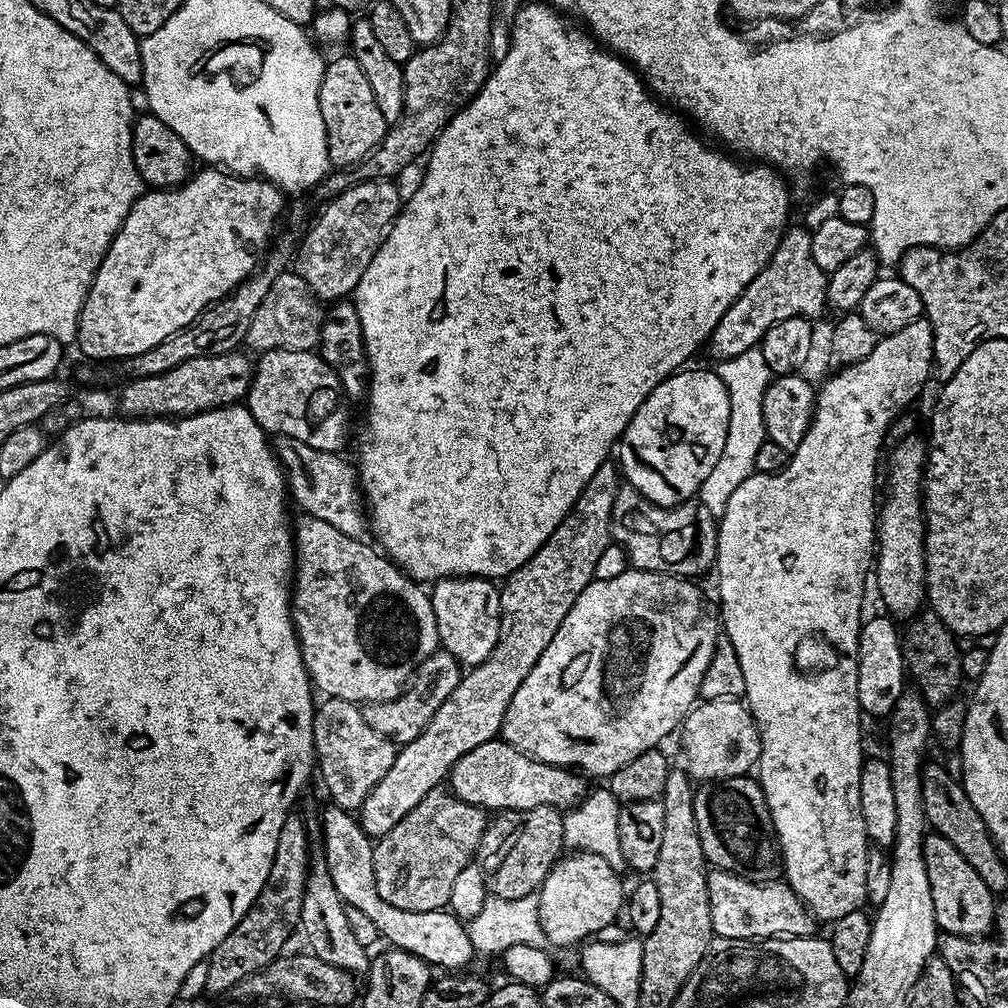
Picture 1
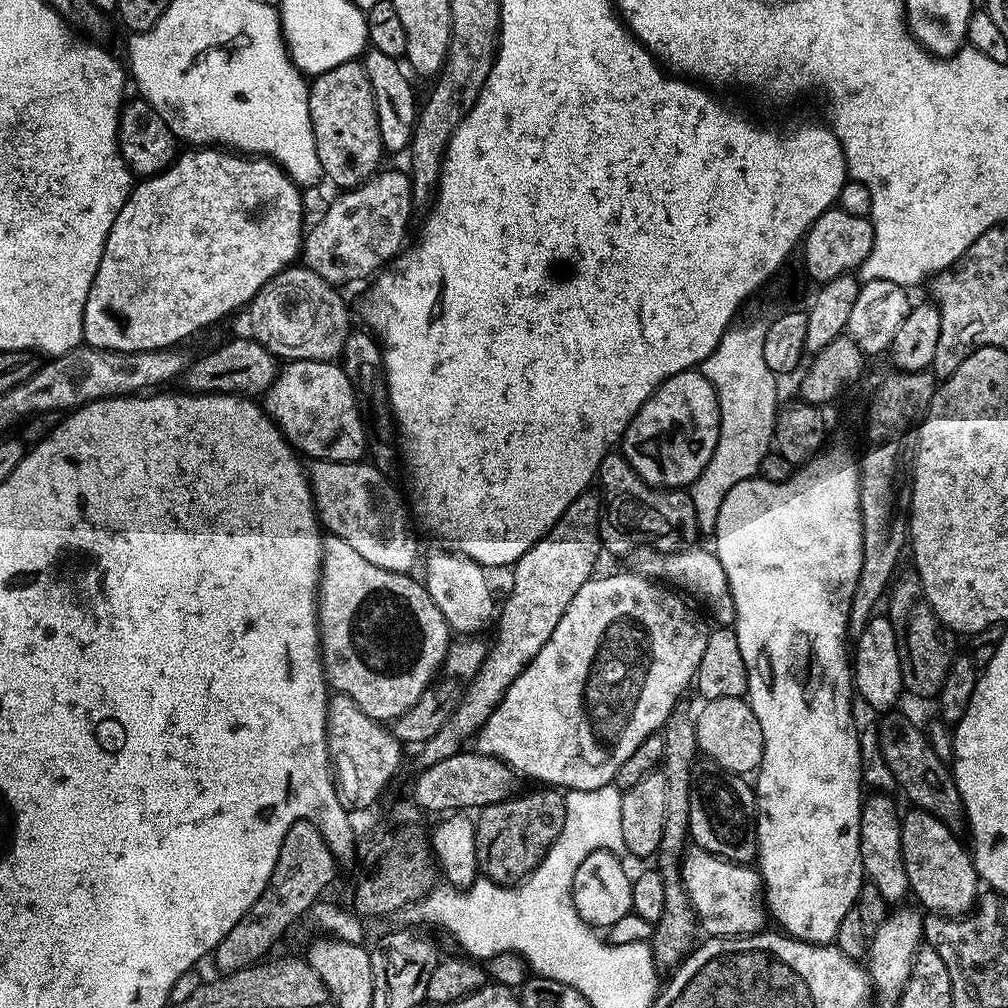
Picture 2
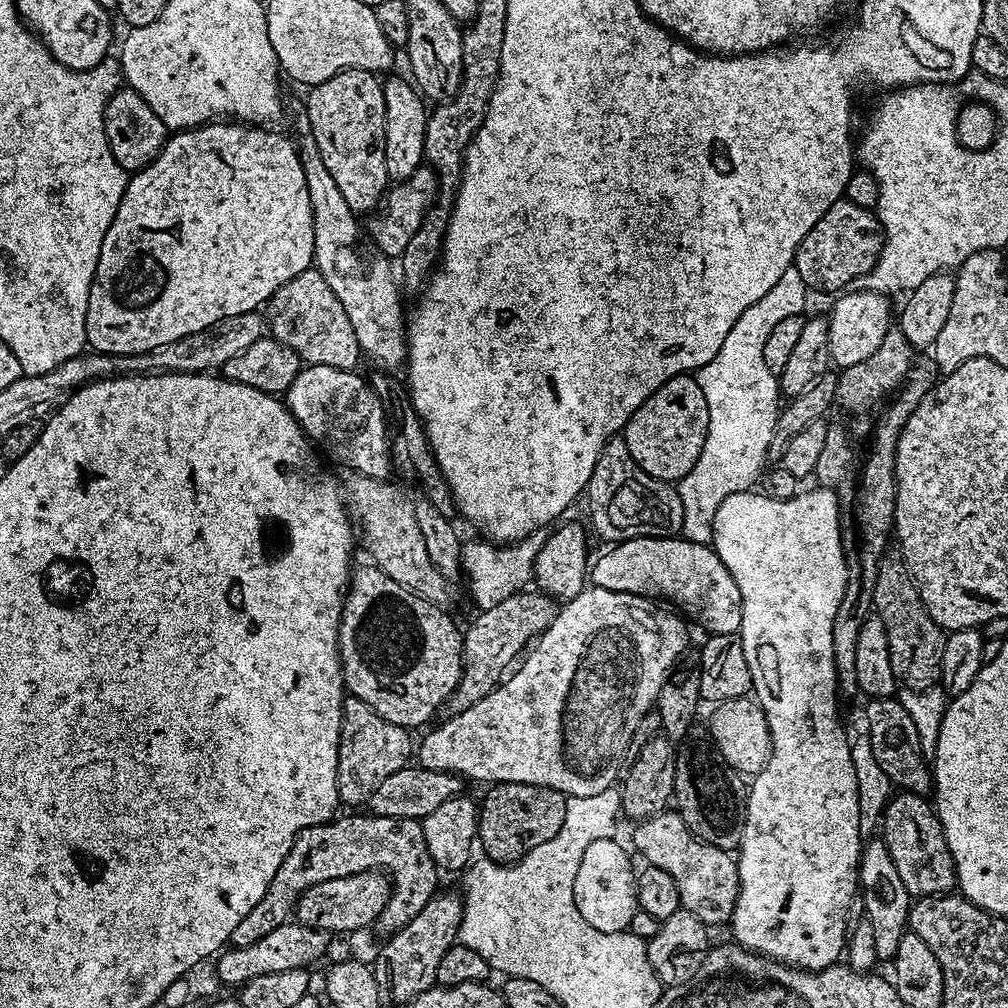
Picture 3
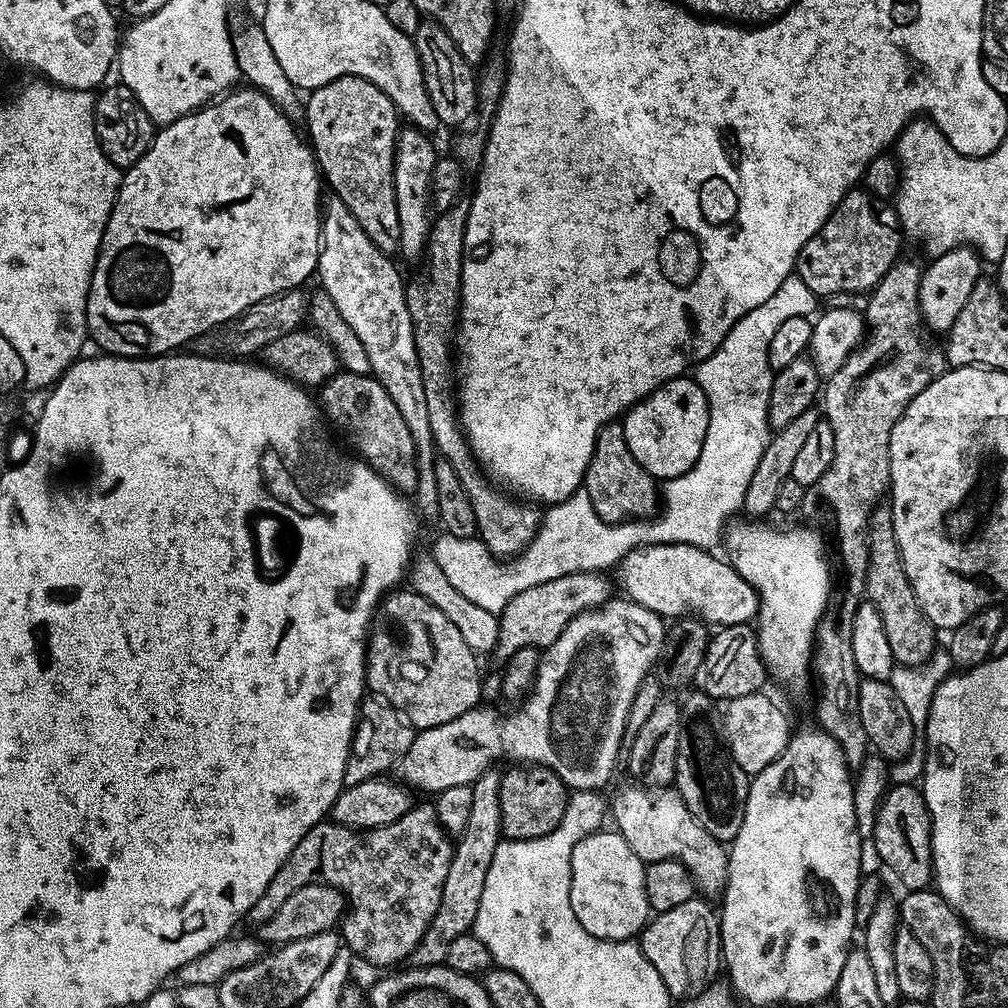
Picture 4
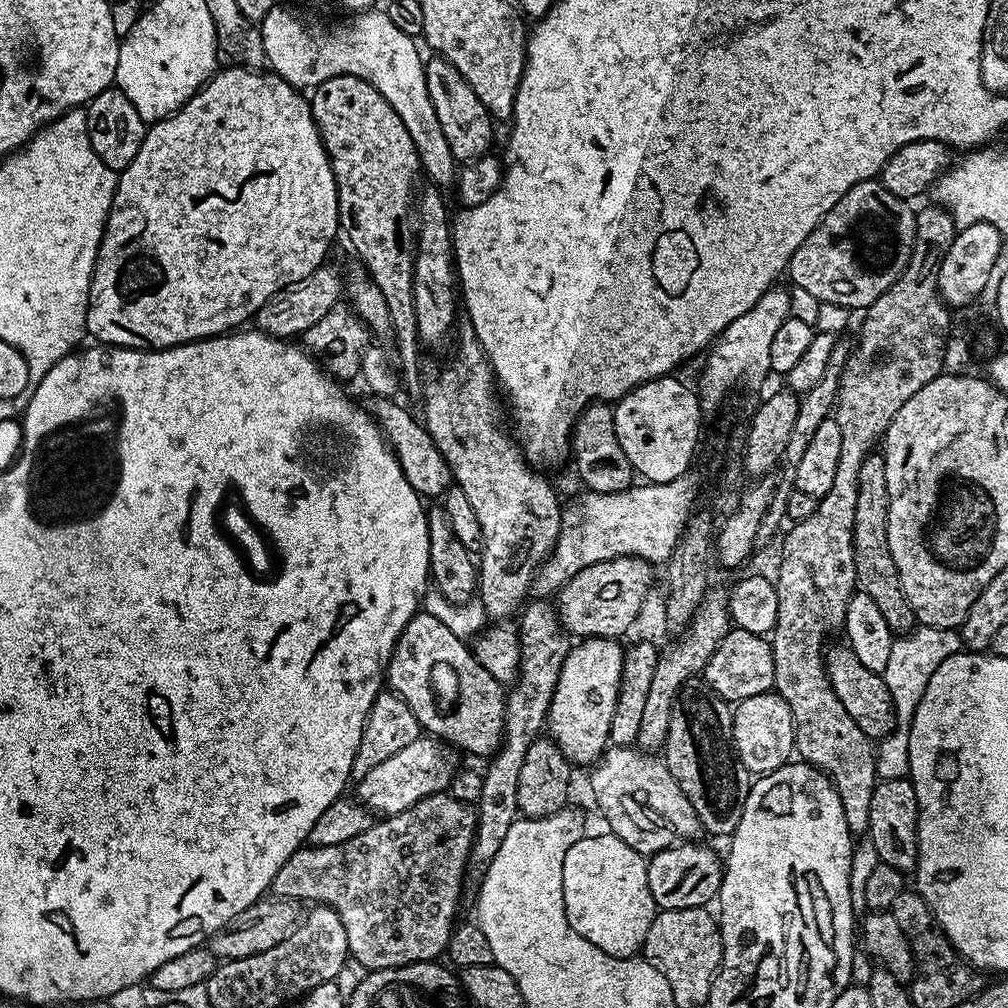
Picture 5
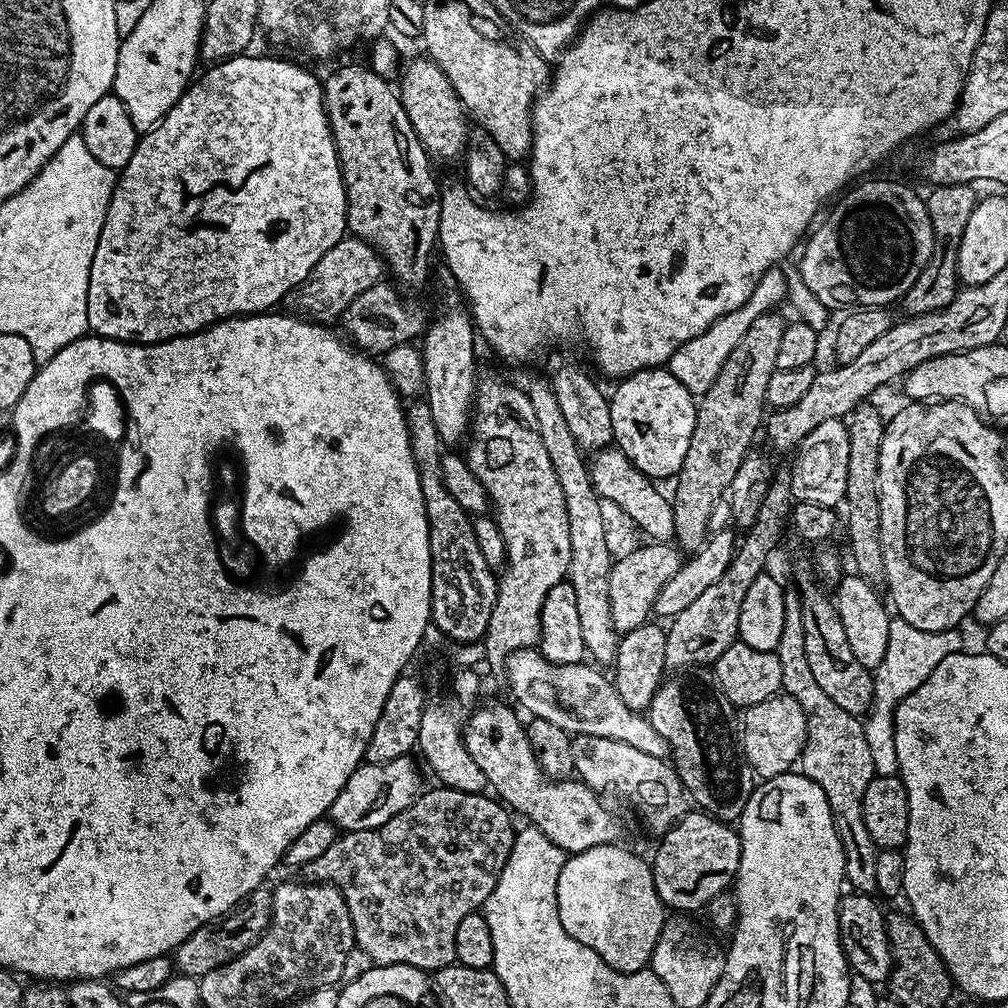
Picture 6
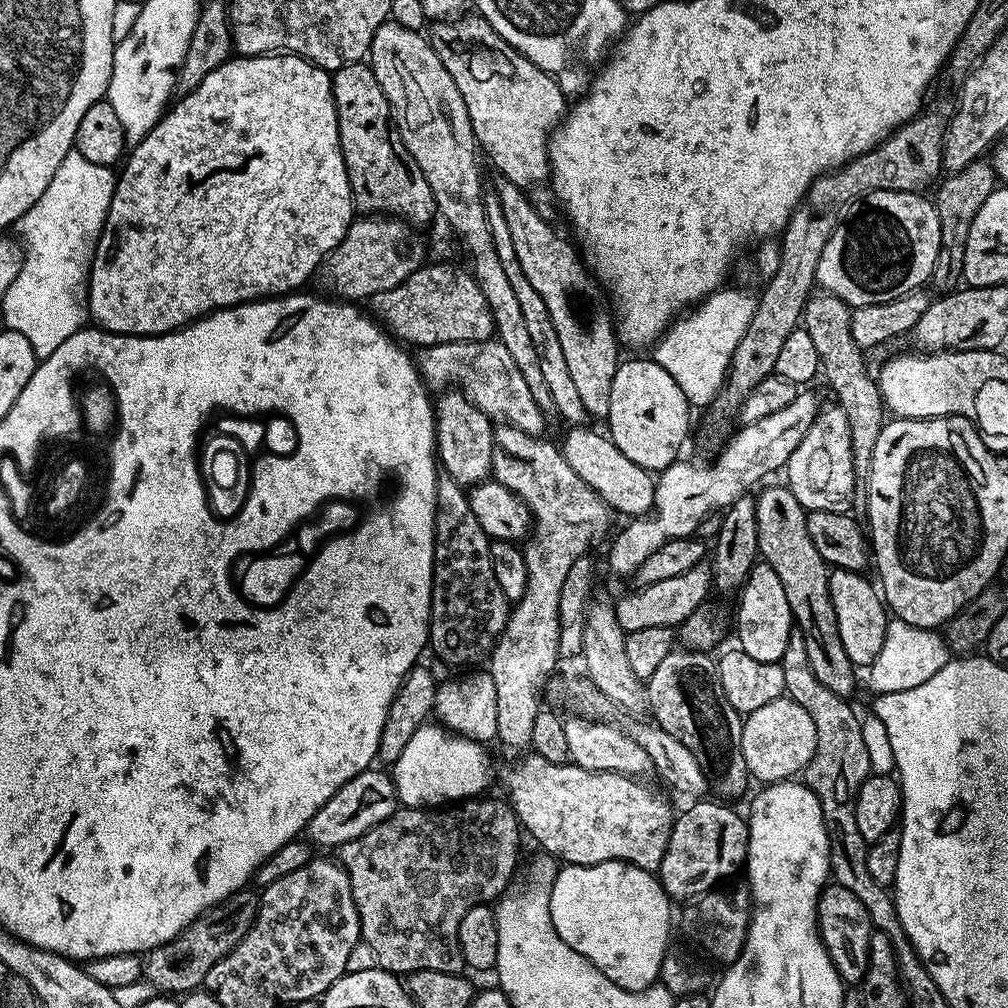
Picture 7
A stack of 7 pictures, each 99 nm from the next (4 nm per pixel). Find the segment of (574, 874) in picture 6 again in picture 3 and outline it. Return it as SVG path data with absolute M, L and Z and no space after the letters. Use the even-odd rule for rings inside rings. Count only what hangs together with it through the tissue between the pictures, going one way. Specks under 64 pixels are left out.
M613 838L593 842L587 848L586 854L582 854L578 875L574 877L574 902L578 906L578 914L582 914L582 918L586 918L590 926L594 926L594 930L620 934L638 916L638 905L636 872L632 868L631 858L628 857L629 849L624 849L618 841L619 839Z

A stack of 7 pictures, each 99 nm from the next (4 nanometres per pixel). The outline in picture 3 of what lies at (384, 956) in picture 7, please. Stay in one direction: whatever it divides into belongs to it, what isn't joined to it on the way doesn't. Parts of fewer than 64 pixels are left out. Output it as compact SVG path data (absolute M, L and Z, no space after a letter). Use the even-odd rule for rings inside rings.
M371 814L342 816L329 820L327 824L310 826L296 835L296 841L290 846L286 858L282 858L282 866L278 866L278 874L274 874L266 894L262 894L262 902L258 902L258 906L254 906L254 910L250 910L250 914L246 914L246 918L242 918L242 922L238 922L238 926L234 926L230 941L231 947L253 945L270 931L287 923L303 892L318 882L330 882L330 878L346 878L350 874L362 874L373 870L379 870L390 877L388 904L384 907L384 913L381 914L378 921L378 928L381 928L384 934L397 932L402 926L406 926L406 922L410 922L410 918L414 918L414 914L418 914L418 910L422 910L422 906L429 904L432 897L437 895L436 875L438 875L438 869L427 849L421 821L410 818L399 820L389 816Z

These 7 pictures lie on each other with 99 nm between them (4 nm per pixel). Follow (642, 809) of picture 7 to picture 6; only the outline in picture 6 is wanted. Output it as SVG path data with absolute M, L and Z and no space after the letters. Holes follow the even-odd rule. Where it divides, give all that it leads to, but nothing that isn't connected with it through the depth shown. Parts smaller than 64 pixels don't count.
M481 703L463 726L465 748L486 774L488 788L517 817L525 816L531 827L546 834L546 838L550 838L550 842L554 842L554 846L561 848L565 854L617 843L621 839L620 824L600 801L603 799L579 778L553 782L545 776L528 741L525 725L522 720L520 724L516 717L517 709L512 708L504 704Z

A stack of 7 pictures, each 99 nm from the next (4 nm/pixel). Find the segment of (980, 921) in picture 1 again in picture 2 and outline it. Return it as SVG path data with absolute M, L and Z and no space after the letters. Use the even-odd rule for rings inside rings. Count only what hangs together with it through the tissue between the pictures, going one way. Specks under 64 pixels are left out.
M913 807L912 812L905 811L900 821L902 830L902 862L906 866L906 878L911 895L921 904L921 909L932 914L943 914L950 917L963 916L972 911L982 888L982 881L976 875L976 867L972 861L972 853L967 847L960 845L957 833L943 824L934 814Z

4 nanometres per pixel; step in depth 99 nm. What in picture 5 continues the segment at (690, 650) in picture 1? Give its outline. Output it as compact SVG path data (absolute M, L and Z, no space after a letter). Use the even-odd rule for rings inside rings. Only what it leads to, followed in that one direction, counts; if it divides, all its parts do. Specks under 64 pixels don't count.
M603 636L584 638L569 647L566 662L562 662L548 707L546 732L573 766L595 765L609 747L608 731L618 702L624 661L624 648L618 645ZM421 734L417 740L410 742L410 746L398 750L398 754L386 758L386 762L374 766L370 774L360 779L355 785L355 799L369 812L384 818L397 816L402 810L410 810L410 806L414 806L422 798L443 792L452 783L452 760L444 751L445 745L439 739Z

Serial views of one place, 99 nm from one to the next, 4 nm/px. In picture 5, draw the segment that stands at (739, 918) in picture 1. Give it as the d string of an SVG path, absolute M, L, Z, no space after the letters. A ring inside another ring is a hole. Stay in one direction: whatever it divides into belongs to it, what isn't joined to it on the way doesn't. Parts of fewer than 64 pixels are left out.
M612 746L596 761L591 772L592 796L608 823L607 831L622 838L626 846L641 856L651 857L675 840L692 842L699 837L696 835L701 835L698 814L694 806L690 806L690 798L682 794L663 759L645 754L635 747Z

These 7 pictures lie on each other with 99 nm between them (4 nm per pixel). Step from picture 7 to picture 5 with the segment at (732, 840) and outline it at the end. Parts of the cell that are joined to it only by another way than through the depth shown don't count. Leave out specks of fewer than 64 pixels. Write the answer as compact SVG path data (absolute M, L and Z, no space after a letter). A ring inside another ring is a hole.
M676 842L663 848L648 860L650 894L657 909L686 910L687 907L711 905L720 895L720 883L724 877L724 864L712 848L701 842Z

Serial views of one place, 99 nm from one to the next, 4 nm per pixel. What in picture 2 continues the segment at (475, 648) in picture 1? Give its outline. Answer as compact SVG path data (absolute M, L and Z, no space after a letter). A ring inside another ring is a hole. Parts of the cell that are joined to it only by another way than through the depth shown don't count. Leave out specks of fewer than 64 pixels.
M436 546L440 548L432 549L422 562L422 570L424 568L424 576L422 575L422 583L433 599L434 604L438 606L438 610L442 612L442 616L446 620L449 629L460 636L479 635L496 616L496 605L494 606L494 598L488 584L486 576L487 571L480 567L480 564L474 562L470 558L451 549Z

